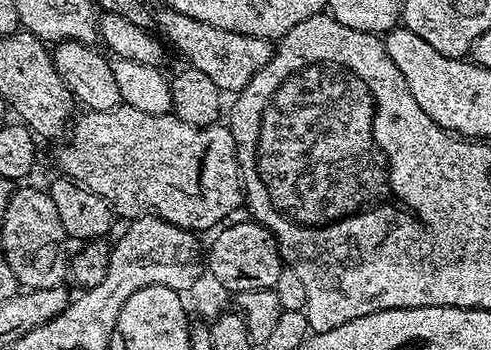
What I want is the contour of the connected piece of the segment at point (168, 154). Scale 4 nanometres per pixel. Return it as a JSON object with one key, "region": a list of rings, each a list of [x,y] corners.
{"region":[[[124,105],[106,111],[86,110],[81,114],[72,124],[69,143],[62,142],[57,151],[57,167],[61,170],[58,172],[103,197],[125,221],[140,219],[142,215],[157,215],[171,225],[194,233],[212,232],[230,218],[228,215],[237,206],[242,206],[243,188],[237,164],[237,146],[228,126],[193,127],[172,113],[152,115],[143,113],[143,109]]]}

